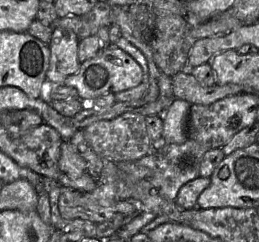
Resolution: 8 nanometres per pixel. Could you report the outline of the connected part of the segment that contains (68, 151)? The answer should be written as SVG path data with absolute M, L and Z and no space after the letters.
M63 141L59 158L57 183L83 193L91 193L98 183L88 172L84 159L68 141Z

